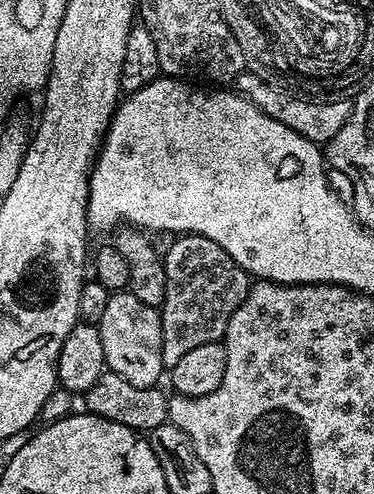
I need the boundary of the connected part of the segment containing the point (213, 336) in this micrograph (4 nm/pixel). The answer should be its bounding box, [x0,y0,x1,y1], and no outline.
[159,236,251,369]

